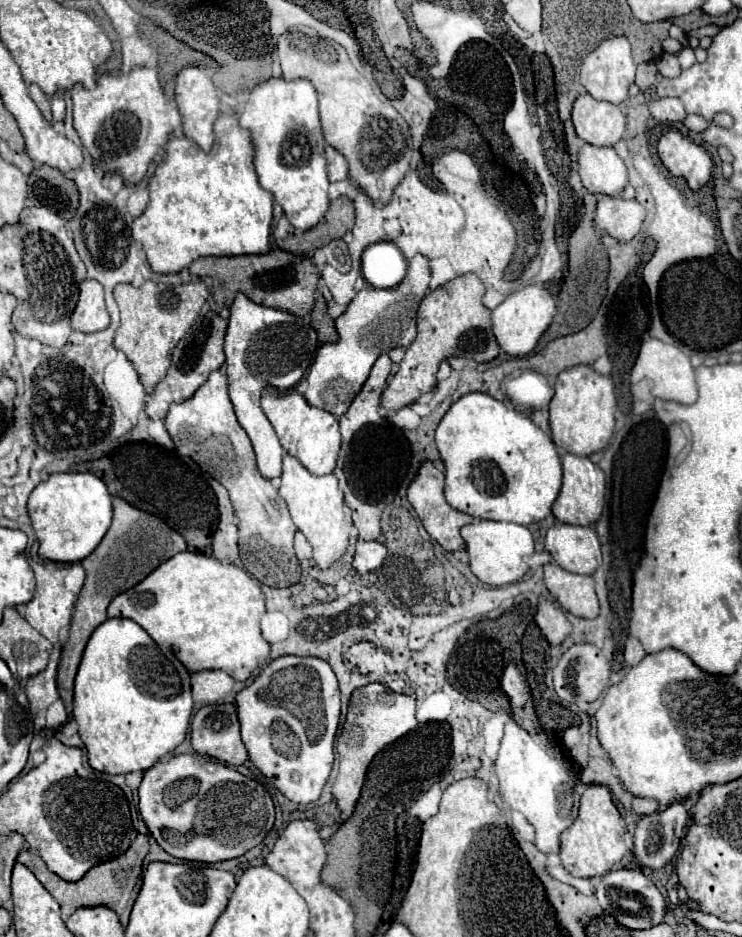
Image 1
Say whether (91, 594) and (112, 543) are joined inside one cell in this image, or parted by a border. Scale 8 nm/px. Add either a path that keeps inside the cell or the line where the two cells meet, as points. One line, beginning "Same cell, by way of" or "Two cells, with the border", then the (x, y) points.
Same cell, by way of (103, 570)

